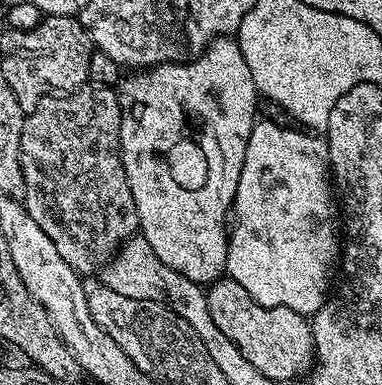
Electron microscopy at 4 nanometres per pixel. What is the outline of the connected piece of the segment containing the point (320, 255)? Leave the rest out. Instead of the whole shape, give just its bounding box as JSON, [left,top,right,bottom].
[225,120,343,316]

